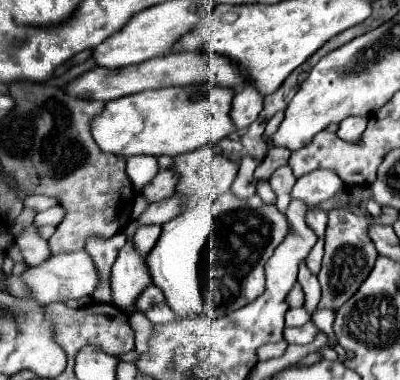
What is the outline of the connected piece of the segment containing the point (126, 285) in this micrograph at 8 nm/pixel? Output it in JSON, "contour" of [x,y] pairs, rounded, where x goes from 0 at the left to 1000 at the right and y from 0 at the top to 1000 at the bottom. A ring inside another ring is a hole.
{"contour":[[[325,629],[295,666],[290,692],[280,697],[275,718],[275,755],[280,755],[280,792],[315,813],[330,803],[350,771],[380,750],[380,724],[370,713],[365,682],[345,666],[335,634]]]}

